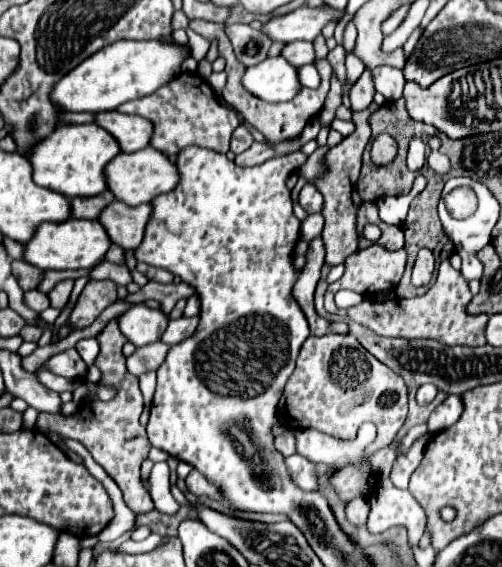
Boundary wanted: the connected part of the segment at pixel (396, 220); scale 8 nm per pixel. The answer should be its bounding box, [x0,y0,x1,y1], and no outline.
[377,195,413,225]

